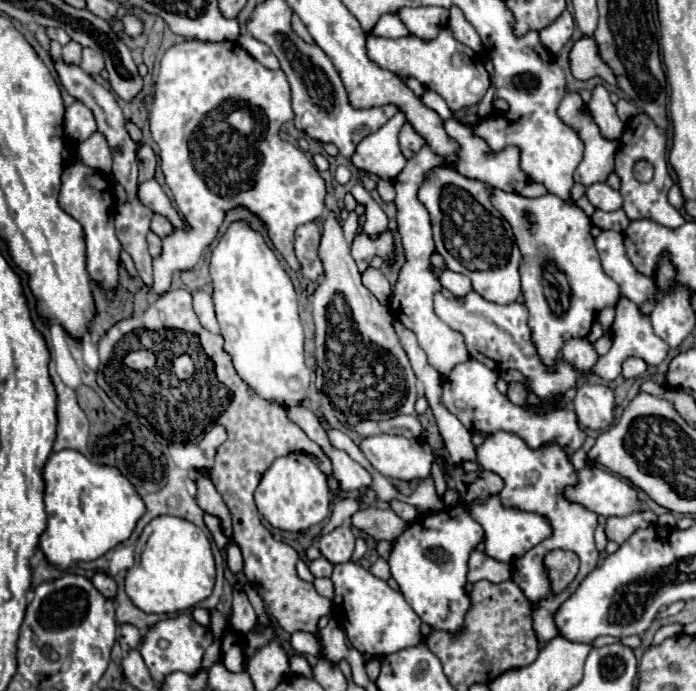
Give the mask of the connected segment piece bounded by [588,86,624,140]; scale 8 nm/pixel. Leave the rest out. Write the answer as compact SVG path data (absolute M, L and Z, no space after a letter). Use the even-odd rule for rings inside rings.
M596 86L594 92L592 92L592 100L588 102L588 112L592 112L596 124L600 126L600 132L610 138L610 140L618 140L622 130L624 130L624 124L620 122L618 114L616 114L616 108L610 100L610 94L604 86Z

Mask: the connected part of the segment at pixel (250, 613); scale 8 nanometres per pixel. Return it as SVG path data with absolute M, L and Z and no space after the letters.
M234 586L234 604L232 604L232 616L230 616L230 626L238 634L248 634L256 626L256 612L252 604L248 602L246 594L242 592L242 586Z

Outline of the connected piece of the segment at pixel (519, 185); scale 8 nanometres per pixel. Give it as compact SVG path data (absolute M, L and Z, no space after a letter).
M450 118L446 120L446 132L458 140L460 144L460 152L458 152L458 162L454 164L454 168L468 176L468 178L474 178L474 180L480 180L488 186L494 186L494 188L500 188L500 190L506 190L506 192L520 192L526 184L528 184L528 176L524 176L522 168L520 168L520 148L516 146L508 146L508 148L502 148L500 152L492 152L488 148L488 144L474 134L472 126L468 124L462 124L460 120L456 118Z

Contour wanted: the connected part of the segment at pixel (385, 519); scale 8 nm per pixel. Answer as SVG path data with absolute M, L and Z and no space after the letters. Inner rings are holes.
M360 508L358 512L352 514L350 520L358 530L366 532L376 542L380 542L380 540L394 542L408 526L392 510L380 510L380 508Z

